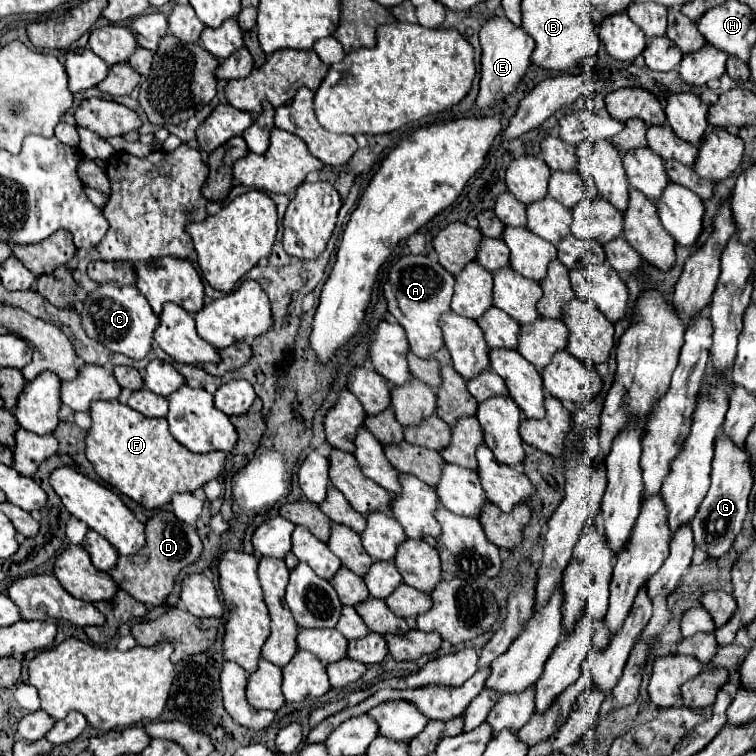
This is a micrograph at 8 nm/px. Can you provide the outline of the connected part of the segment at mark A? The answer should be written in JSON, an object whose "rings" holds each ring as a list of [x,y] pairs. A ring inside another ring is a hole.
{"rings":[[[408,255],[398,259],[384,283],[384,295],[388,299],[388,311],[404,327],[410,351],[422,359],[432,359],[444,347],[440,317],[450,311],[454,293],[454,275],[450,275],[438,261],[428,255]]]}

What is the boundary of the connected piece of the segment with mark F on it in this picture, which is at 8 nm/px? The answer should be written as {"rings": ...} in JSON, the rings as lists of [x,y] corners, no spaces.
{"rings":[[[94,401],[90,407],[92,427],[86,435],[86,457],[96,473],[114,489],[128,495],[144,509],[158,509],[176,493],[192,493],[204,483],[218,479],[226,465],[224,453],[198,455],[180,445],[168,433],[166,419],[148,419],[118,401]]]}

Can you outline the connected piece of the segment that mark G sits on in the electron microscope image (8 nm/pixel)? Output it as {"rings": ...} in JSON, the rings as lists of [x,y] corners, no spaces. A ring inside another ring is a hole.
{"rings":[[[726,435],[716,437],[714,459],[712,459],[712,485],[692,519],[694,545],[708,557],[720,557],[728,553],[734,539],[742,531],[742,523],[748,515],[748,495],[752,489],[752,471],[748,465],[748,453],[744,447],[736,447]]]}

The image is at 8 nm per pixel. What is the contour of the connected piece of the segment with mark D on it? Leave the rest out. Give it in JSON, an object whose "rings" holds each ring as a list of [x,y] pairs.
{"rings":[[[158,509],[156,515],[146,523],[146,545],[140,553],[124,557],[118,557],[118,565],[110,571],[112,579],[120,583],[124,591],[128,591],[136,601],[144,605],[164,605],[168,595],[174,589],[178,573],[196,563],[202,555],[202,541],[190,525],[182,523],[172,511]]]}

